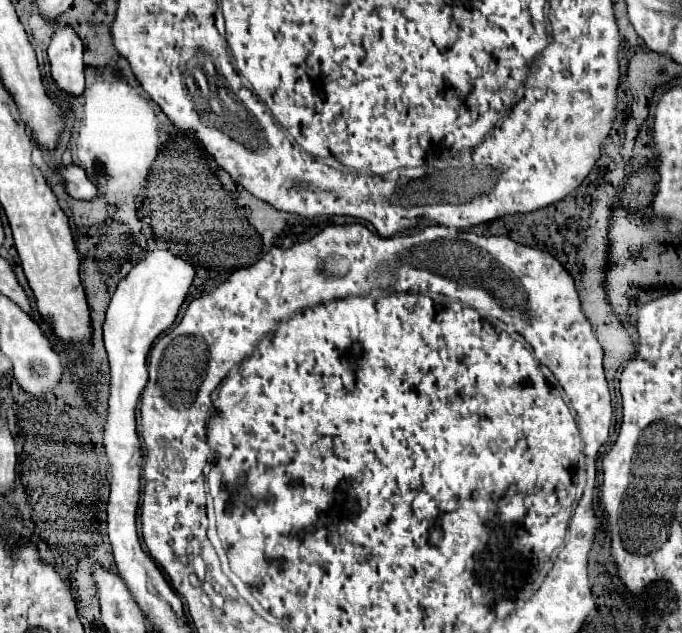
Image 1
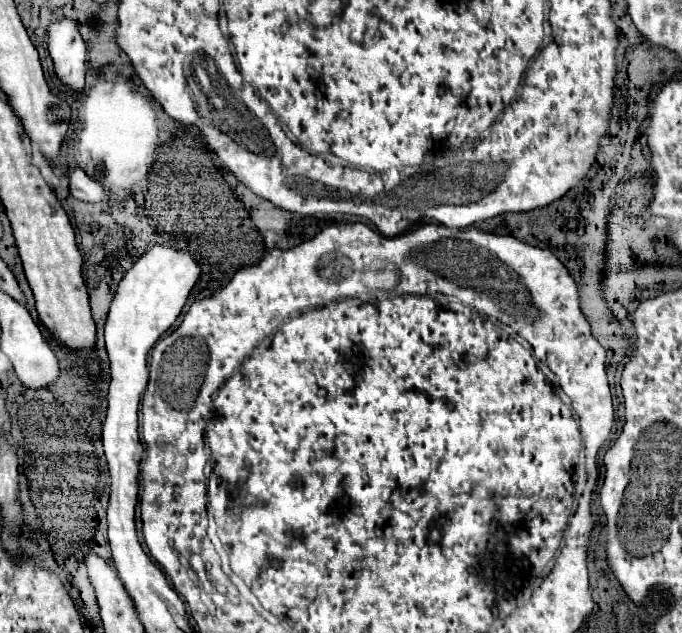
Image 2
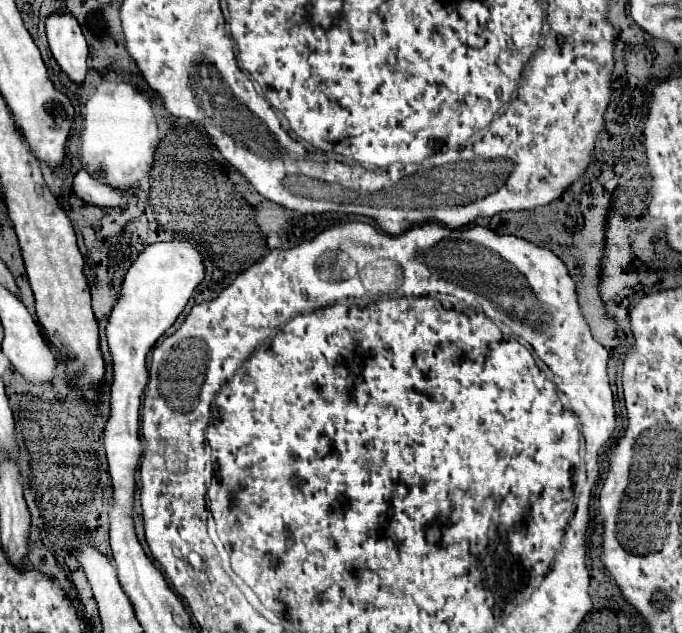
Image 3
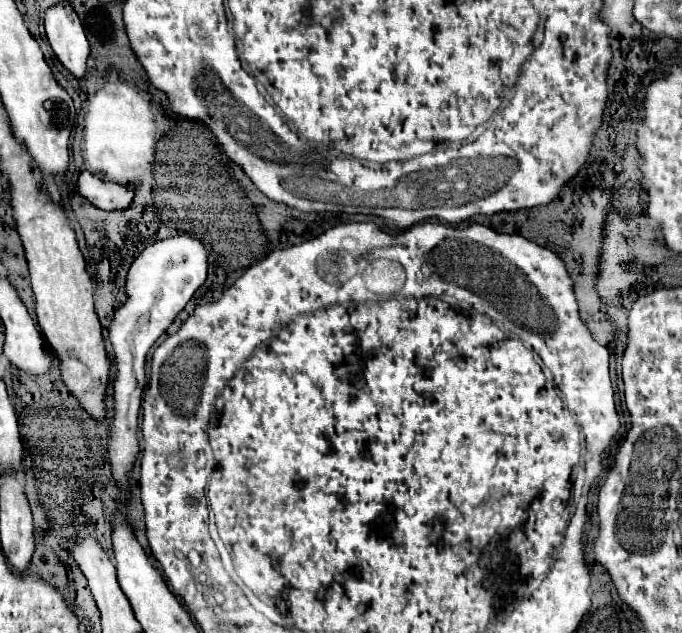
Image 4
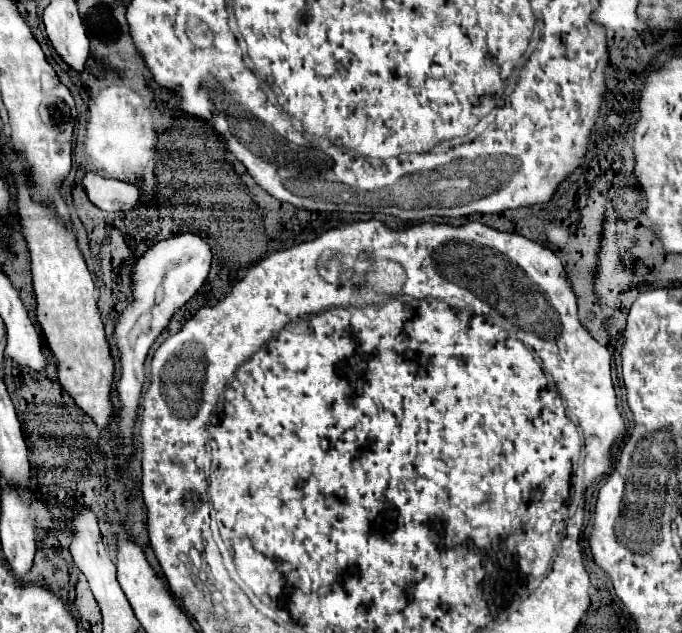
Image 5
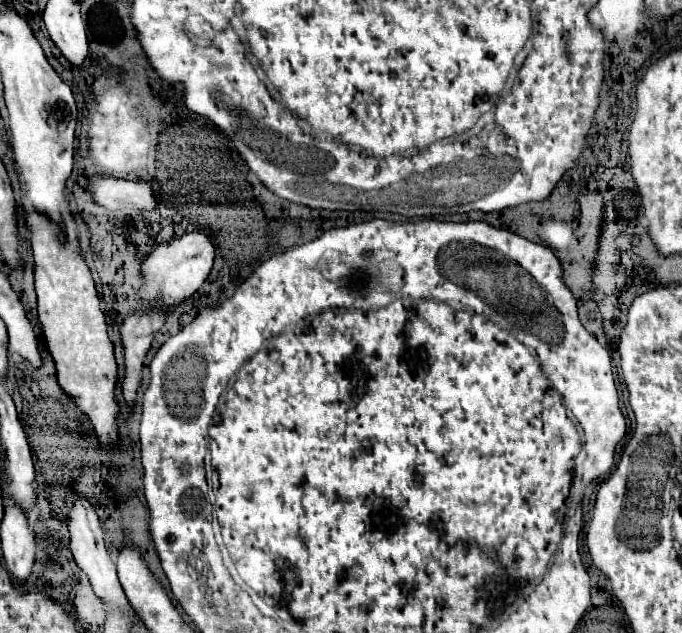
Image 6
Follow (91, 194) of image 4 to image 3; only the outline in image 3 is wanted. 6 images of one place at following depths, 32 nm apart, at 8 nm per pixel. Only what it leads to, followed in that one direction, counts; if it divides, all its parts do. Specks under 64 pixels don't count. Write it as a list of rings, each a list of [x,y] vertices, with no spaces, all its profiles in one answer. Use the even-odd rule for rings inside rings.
[[[80,170],[74,176],[74,194],[82,198],[84,202],[100,206],[100,208],[120,208],[130,198],[128,192],[122,192],[110,184],[96,180],[86,170]]]

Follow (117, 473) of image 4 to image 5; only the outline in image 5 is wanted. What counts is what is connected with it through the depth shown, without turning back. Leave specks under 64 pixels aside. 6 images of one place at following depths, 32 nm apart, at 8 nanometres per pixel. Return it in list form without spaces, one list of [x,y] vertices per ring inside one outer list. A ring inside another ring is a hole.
[[[180,234],[174,236],[170,240],[162,240],[158,244],[154,244],[134,266],[134,302],[122,312],[122,316],[118,318],[116,330],[114,330],[114,338],[116,338],[116,346],[120,350],[120,358],[122,358],[122,376],[116,384],[118,396],[120,396],[120,422],[118,422],[118,434],[116,434],[116,454],[118,460],[126,460],[132,454],[132,424],[136,418],[136,410],[138,410],[138,398],[140,398],[140,390],[144,384],[144,360],[146,354],[152,346],[152,342],[156,340],[156,336],[168,326],[168,320],[172,318],[172,314],[184,306],[204,284],[208,272],[210,272],[210,264],[212,264],[212,248],[206,242],[206,238],[202,238],[200,234]]]

